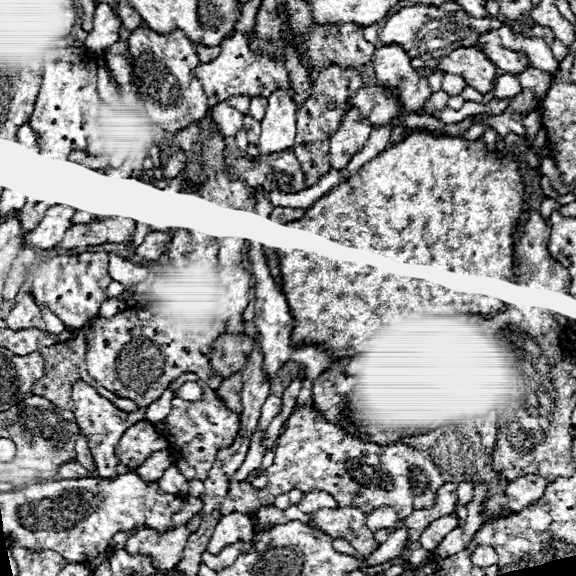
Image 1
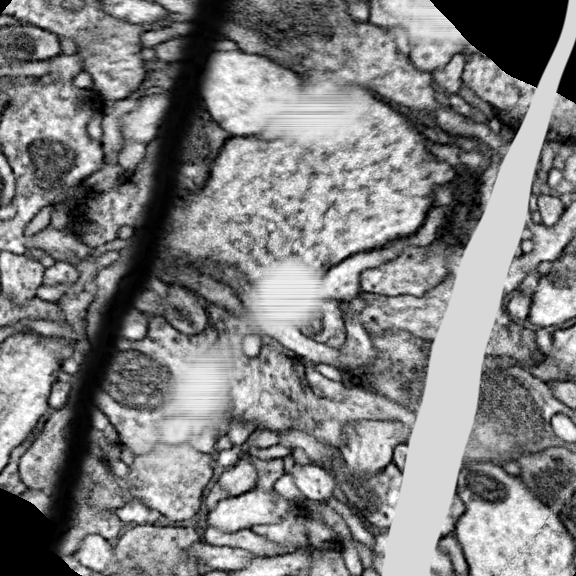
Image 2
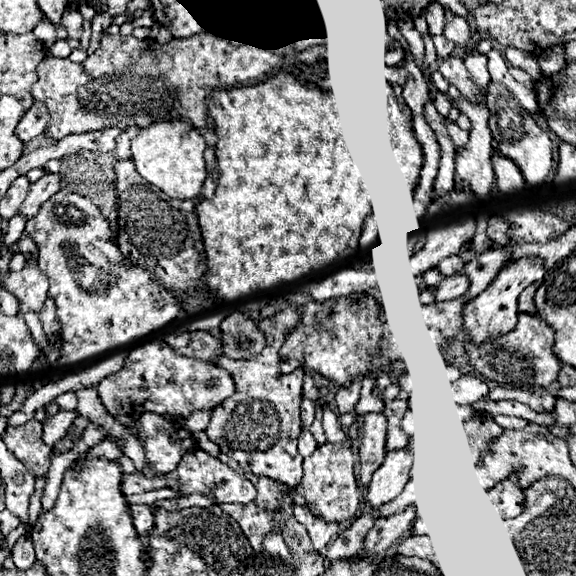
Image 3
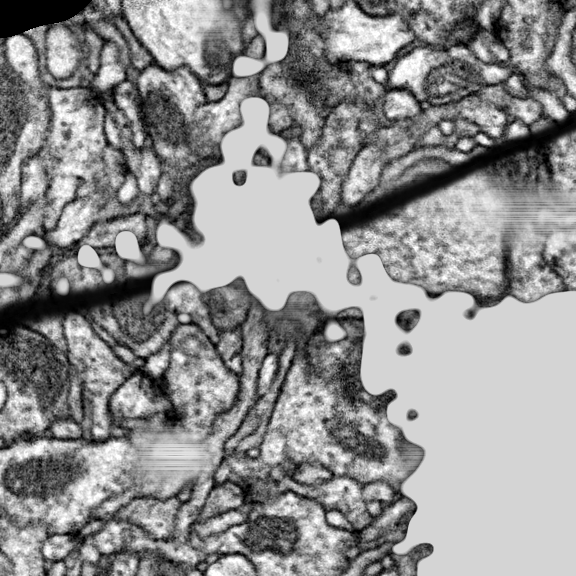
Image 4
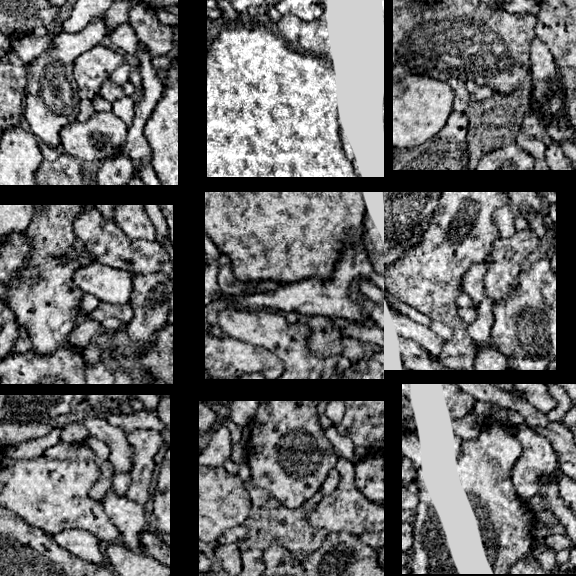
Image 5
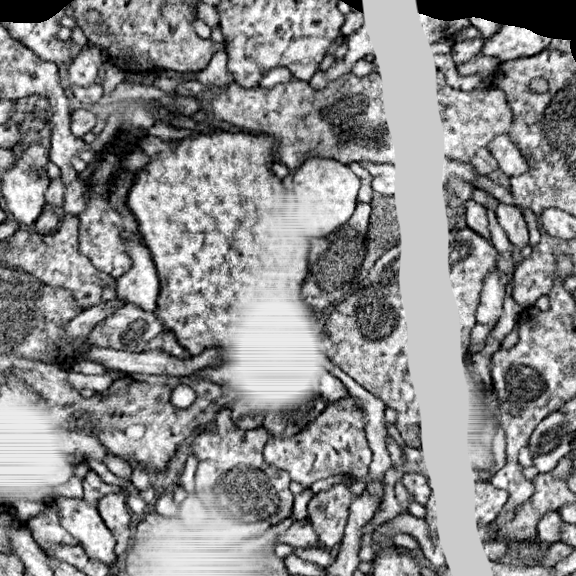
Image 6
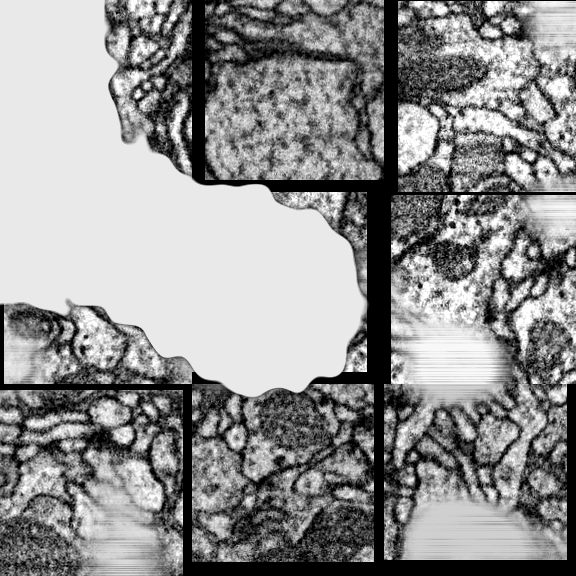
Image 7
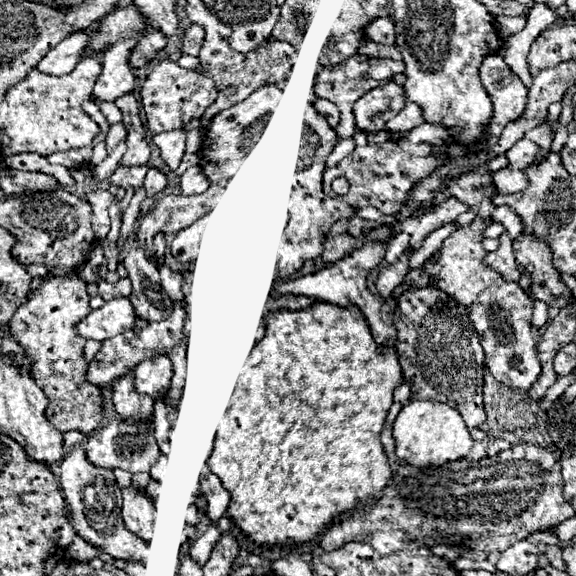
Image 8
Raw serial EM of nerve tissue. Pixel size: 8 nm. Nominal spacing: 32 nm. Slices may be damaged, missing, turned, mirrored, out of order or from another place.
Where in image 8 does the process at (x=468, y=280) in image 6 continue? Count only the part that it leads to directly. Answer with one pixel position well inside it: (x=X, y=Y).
(x=503, y=314)

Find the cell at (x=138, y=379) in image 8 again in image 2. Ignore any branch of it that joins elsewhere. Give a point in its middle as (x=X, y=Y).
(x=417, y=269)

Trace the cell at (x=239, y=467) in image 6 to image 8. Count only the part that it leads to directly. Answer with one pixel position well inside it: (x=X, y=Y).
(x=247, y=142)

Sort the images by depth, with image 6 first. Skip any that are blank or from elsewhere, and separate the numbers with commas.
6, 2, 7, 3, 4, 1, 5, 8

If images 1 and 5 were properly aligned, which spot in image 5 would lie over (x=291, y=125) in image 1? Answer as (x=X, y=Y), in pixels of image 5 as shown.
(x=112, y=271)

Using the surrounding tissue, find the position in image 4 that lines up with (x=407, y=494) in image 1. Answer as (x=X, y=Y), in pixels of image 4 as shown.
(x=402, y=467)

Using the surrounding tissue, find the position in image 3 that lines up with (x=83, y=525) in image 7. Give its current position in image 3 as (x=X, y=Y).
(x=514, y=504)

